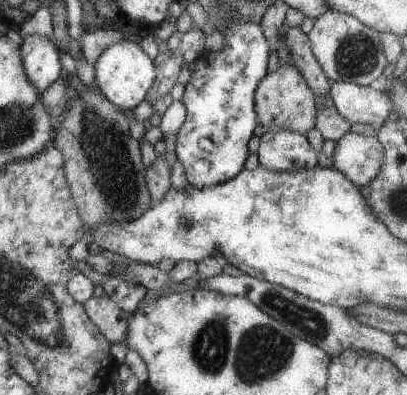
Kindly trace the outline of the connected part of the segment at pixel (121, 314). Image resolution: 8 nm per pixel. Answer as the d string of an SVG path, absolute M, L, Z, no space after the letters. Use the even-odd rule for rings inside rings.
M106 295L104 298L91 296L84 303L84 308L89 319L111 344L117 343L126 335L129 323L128 315Z

